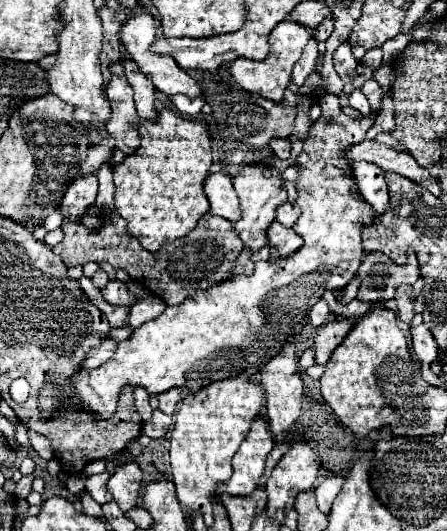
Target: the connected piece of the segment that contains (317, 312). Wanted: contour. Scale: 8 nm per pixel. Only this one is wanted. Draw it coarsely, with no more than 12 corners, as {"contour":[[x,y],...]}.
{"contour":[[319,299],[309,313],[314,327],[323,326],[329,318],[325,299]]}

